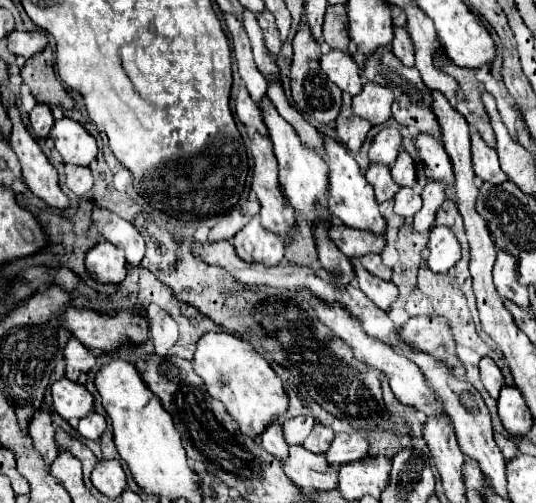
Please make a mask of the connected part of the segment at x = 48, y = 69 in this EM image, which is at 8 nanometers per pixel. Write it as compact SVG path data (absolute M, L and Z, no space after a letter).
M45 47L43 51L27 59L21 69L21 77L23 77L23 83L31 89L37 103L45 103L51 107L59 105L65 111L75 107L73 97L65 91L65 87L55 75L51 47Z

